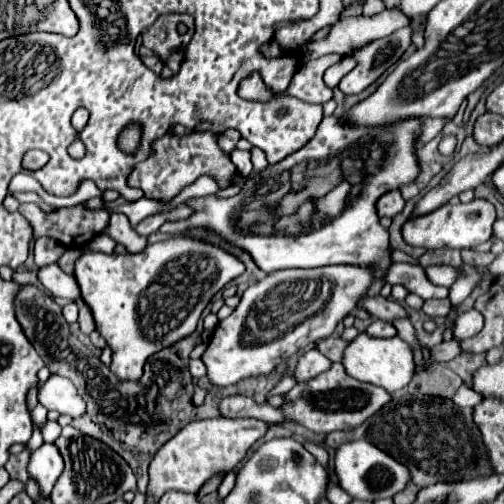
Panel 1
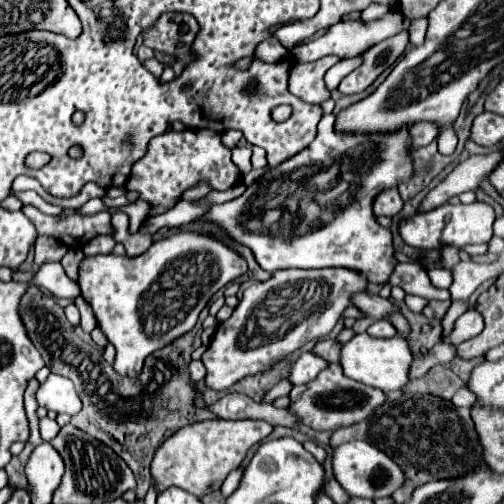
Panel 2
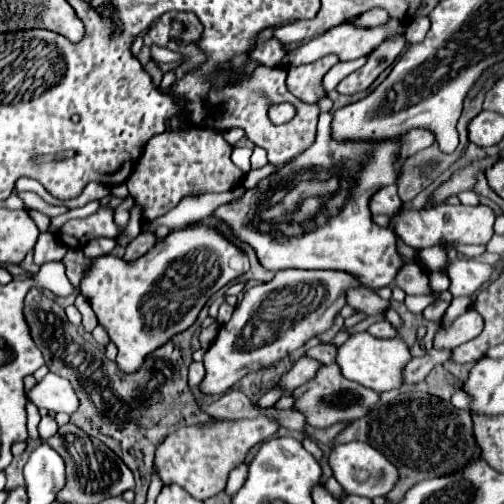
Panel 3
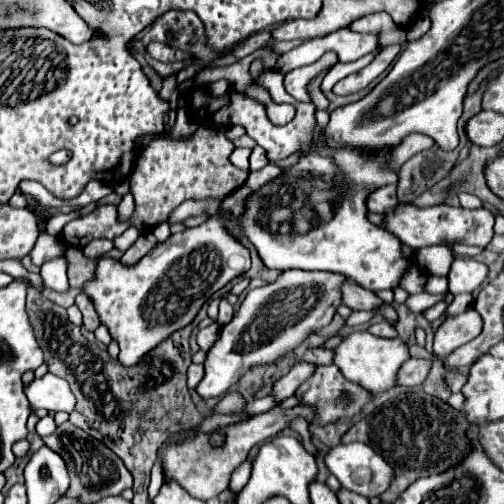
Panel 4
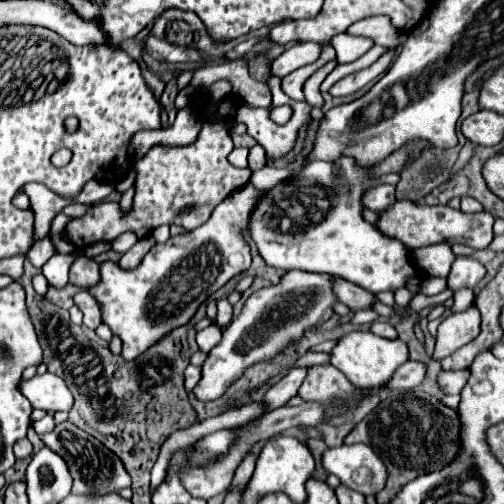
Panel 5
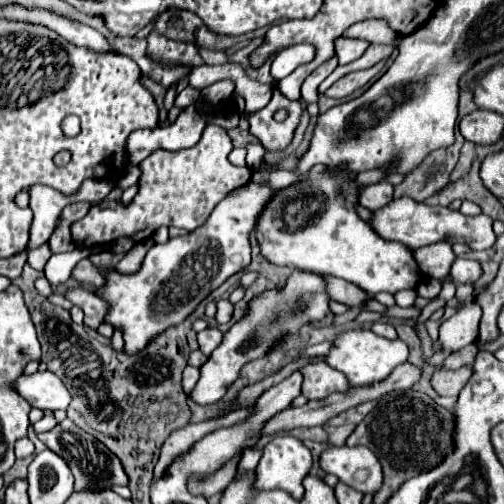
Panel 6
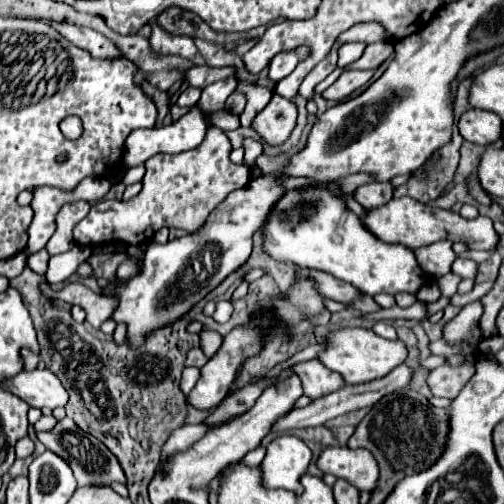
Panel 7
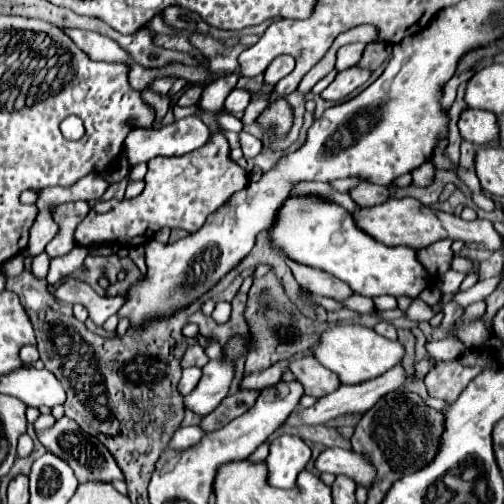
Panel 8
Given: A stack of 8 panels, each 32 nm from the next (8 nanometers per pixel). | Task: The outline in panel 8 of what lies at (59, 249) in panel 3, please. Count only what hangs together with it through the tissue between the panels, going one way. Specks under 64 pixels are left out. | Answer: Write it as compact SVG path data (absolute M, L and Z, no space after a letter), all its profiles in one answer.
M42 252L40 256L32 258L32 274L36 280L44 280L48 274L48 266L50 266L50 258L46 252Z

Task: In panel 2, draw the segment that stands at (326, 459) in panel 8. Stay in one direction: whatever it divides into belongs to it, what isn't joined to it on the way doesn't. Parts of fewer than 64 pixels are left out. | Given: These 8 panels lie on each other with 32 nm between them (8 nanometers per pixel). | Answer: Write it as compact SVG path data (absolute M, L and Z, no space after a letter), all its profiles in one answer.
M362 440L340 444L338 448L334 448L332 468L334 468L334 478L350 496L368 498L368 500L390 496L404 482L404 474L400 472L400 468L392 460L388 460L384 452L380 452L378 448L372 448L372 444Z

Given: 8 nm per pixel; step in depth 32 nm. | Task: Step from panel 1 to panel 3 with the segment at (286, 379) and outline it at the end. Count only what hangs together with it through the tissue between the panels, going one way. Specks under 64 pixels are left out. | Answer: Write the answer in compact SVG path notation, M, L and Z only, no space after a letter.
M275 386L268 393L263 395L256 402L256 405L262 408L273 407L283 394L284 392L282 392L282 389L279 386Z

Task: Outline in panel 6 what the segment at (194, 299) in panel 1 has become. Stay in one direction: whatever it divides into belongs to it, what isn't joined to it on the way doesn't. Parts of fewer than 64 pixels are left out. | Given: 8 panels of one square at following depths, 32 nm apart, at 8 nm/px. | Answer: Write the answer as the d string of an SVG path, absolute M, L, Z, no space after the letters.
M248 182L244 188L238 188L228 194L226 200L222 200L200 228L186 236L176 236L168 240L166 244L154 244L140 266L140 270L132 276L122 276L116 270L106 274L106 286L102 286L96 294L102 296L110 304L110 312L106 316L106 322L110 322L114 328L122 328L124 332L124 350L140 352L156 332L164 332L164 328L170 328L172 324L180 324L180 320L186 320L186 316L212 292L216 290L226 278L242 270L250 264L250 234L256 230L258 218L268 206L268 202L276 196L276 188L270 188L266 184Z

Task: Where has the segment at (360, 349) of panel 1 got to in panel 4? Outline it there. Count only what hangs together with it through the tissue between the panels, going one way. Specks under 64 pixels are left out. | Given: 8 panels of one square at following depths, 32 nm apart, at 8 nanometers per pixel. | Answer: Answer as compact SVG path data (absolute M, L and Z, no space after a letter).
M352 332L334 348L332 364L336 364L350 382L370 392L382 392L382 390L394 388L396 372L408 358L410 358L408 346L400 338L388 340L388 338L376 338L370 332Z

